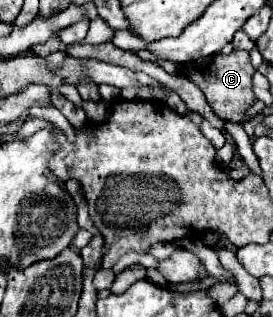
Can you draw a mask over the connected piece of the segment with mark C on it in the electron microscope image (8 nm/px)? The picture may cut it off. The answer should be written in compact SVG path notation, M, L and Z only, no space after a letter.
M234 50L228 56L222 54L214 54L208 58L198 58L192 62L186 62L180 72L190 78L206 96L208 104L212 106L212 110L228 122L238 122L242 124L246 118L246 110L252 106L254 102L254 92L252 92L252 74L256 72L252 68L250 62L250 54L244 50Z

